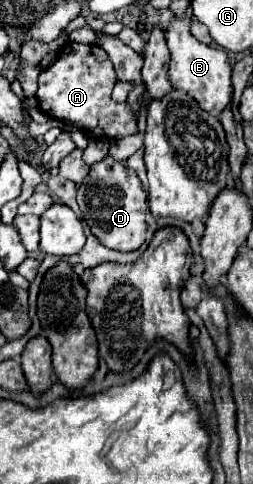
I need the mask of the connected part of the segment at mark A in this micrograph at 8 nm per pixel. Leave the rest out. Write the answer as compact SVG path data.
M68 41L58 53L56 61L40 71L36 99L48 119L78 125L90 139L122 139L136 135L138 125L128 103L116 103L112 89L116 85L116 71L108 53L98 45L82 45Z

